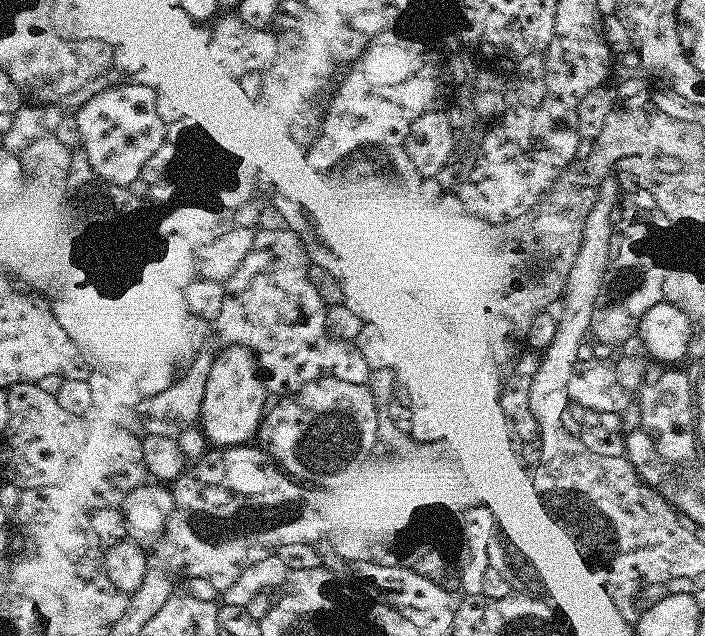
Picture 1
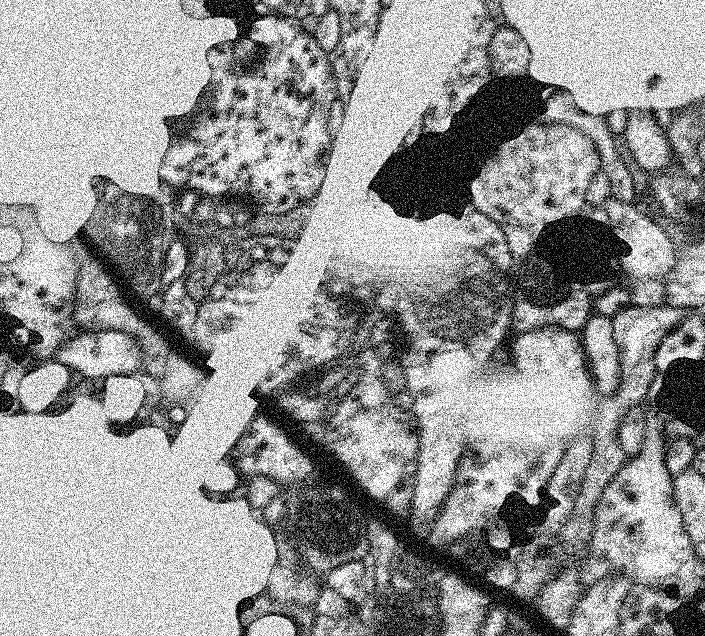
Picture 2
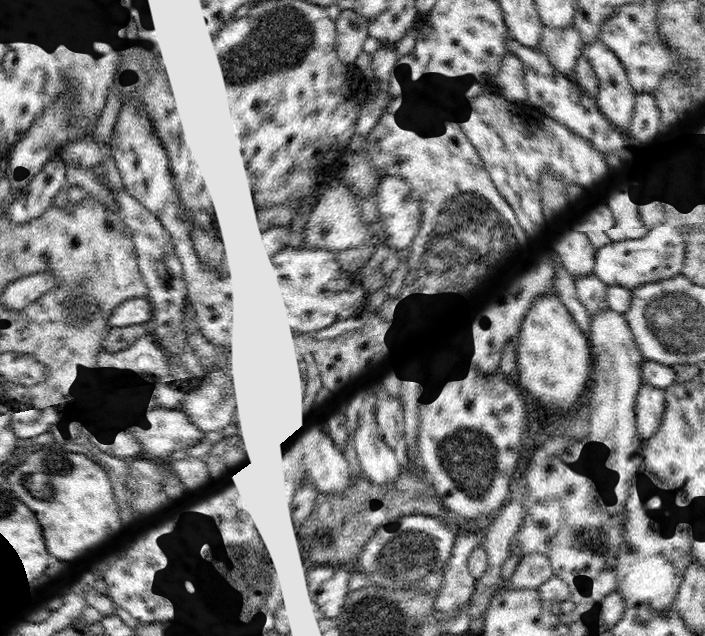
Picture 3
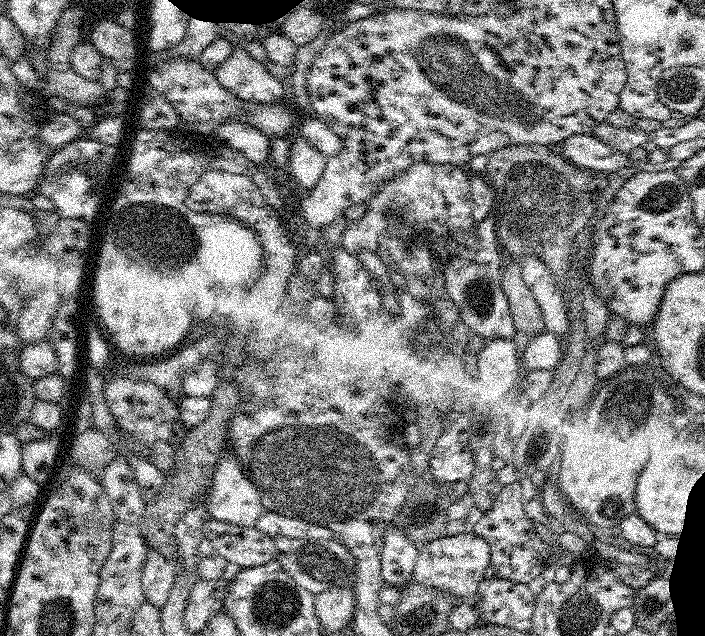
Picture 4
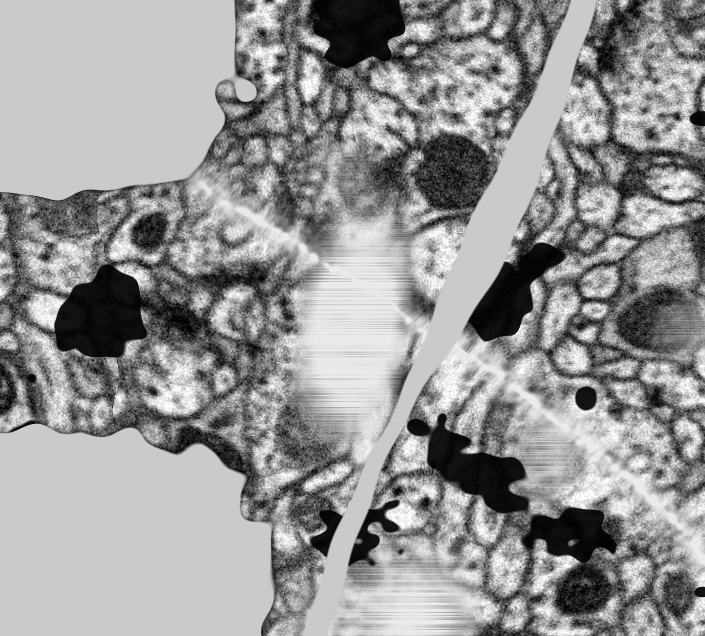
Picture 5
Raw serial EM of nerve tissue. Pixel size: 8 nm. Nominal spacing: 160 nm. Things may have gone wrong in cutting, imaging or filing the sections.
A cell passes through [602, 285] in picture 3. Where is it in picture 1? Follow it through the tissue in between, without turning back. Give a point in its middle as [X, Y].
[203, 297]

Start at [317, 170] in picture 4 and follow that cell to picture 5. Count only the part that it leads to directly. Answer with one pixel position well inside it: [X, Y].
[313, 73]

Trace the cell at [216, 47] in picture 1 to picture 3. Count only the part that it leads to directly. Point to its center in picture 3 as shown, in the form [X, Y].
[504, 140]

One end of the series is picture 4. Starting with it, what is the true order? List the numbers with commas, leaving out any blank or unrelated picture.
4, 5, 2, 3, 1

